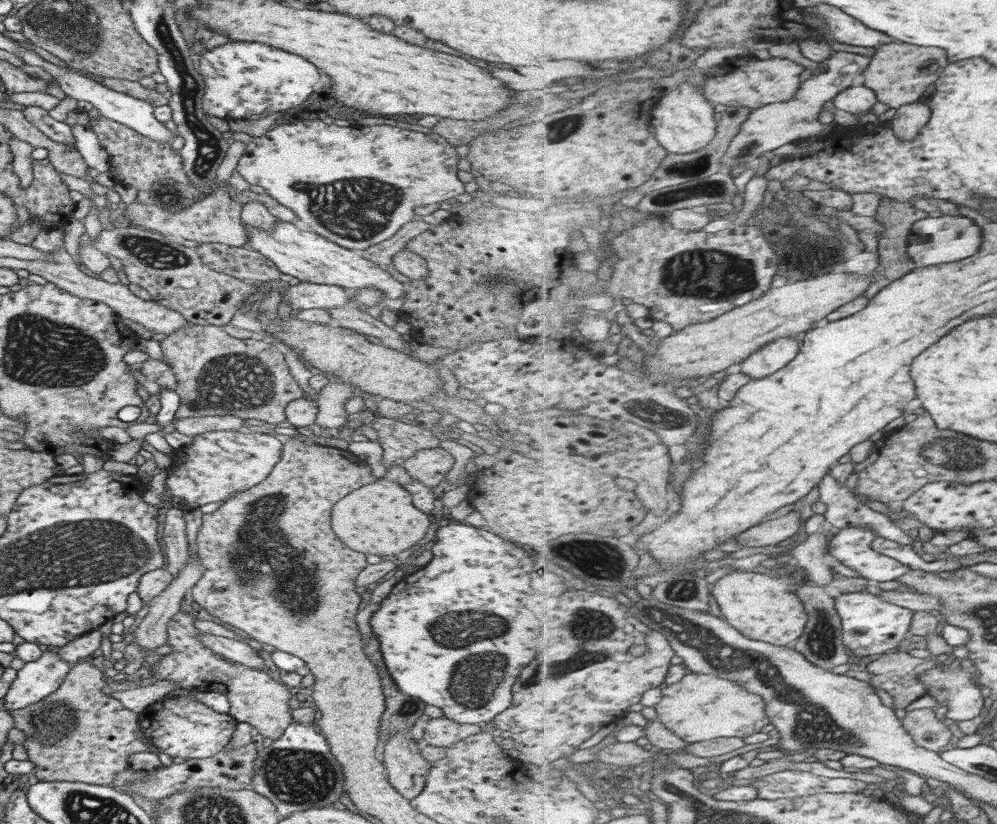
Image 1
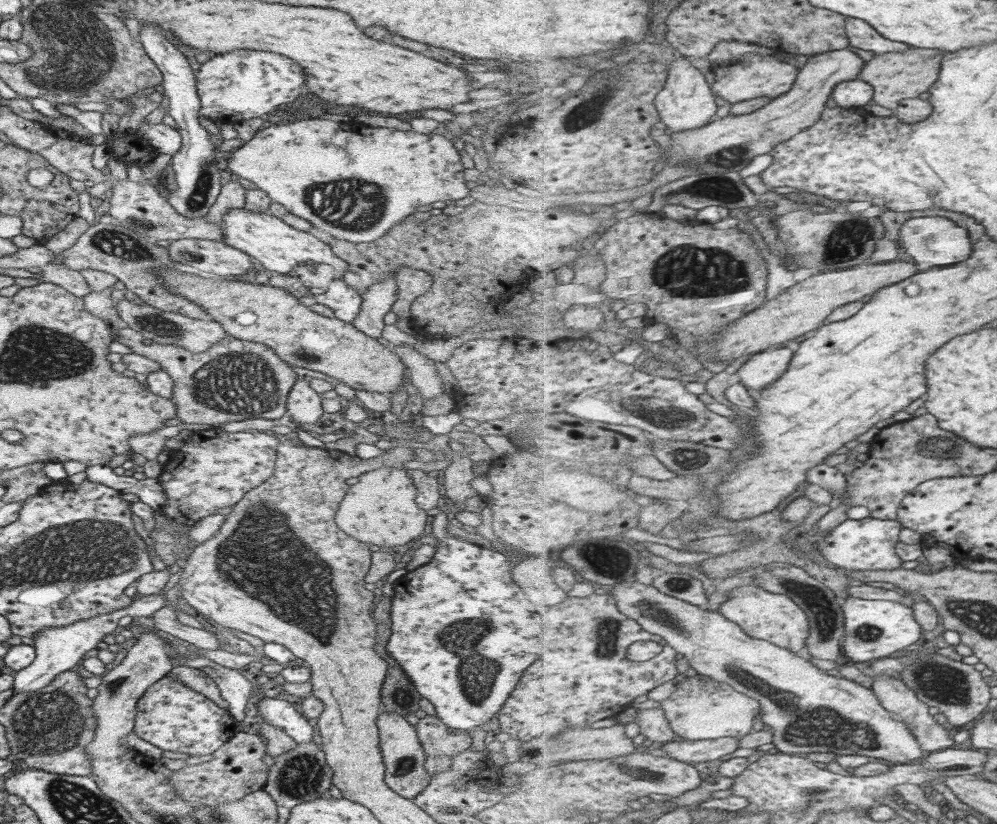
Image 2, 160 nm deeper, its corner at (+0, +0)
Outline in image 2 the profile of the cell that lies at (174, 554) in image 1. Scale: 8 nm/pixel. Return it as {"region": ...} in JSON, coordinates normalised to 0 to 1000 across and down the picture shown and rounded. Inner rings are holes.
{"region":[[[164,720],[134,726],[126,735],[115,739],[109,745],[103,748],[95,748],[95,750],[87,750],[87,752],[79,752],[67,760],[51,761],[36,767],[32,774],[32,785],[34,786],[34,800],[29,808],[23,809],[16,817],[13,816],[12,837],[13,841],[33,840],[42,836],[51,828],[51,824],[59,817],[69,814],[74,806],[78,806],[79,801],[84,796],[94,792],[95,782],[103,777],[103,772],[111,769],[120,750],[129,749],[151,749],[153,743],[159,740],[164,733]]]}

